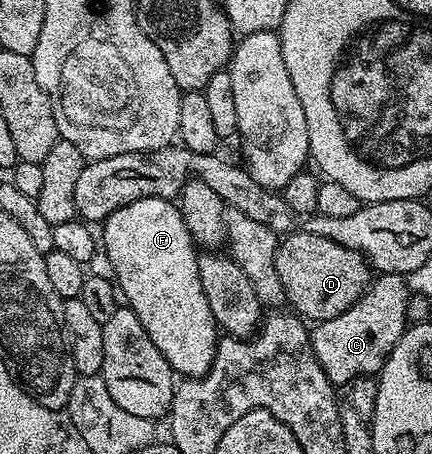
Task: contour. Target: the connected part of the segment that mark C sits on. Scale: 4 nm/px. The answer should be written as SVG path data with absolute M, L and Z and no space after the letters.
M380 274L377 279L353 306L346 308L346 312L311 327L312 351L333 387L347 387L361 376L379 375L409 325L410 291L407 277L402 274Z

